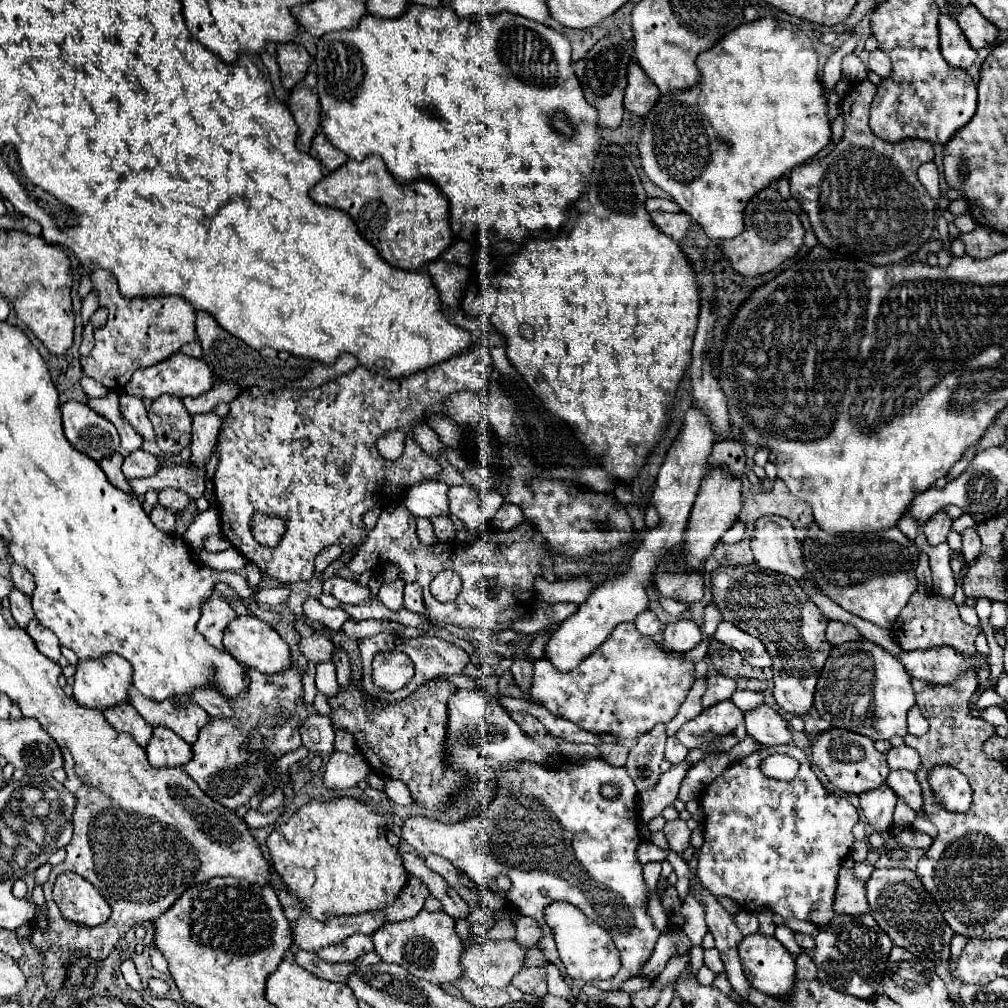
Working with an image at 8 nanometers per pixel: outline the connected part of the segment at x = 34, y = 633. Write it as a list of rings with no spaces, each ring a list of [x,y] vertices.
[[[31,620],[27,626],[27,634],[33,638],[35,646],[39,648],[39,652],[43,652],[47,658],[51,660],[59,660],[61,658],[61,648],[59,648],[59,640],[55,638],[55,634],[51,630],[47,630],[45,626],[41,626],[37,620]]]

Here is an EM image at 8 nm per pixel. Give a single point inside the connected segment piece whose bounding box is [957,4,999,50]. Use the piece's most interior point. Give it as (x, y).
(980, 32)

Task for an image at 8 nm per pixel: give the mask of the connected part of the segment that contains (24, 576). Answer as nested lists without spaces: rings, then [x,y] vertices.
[[[11,564],[11,580],[17,586],[17,590],[21,590],[25,594],[31,594],[35,588],[35,578],[29,574],[27,568],[21,568],[17,564]]]

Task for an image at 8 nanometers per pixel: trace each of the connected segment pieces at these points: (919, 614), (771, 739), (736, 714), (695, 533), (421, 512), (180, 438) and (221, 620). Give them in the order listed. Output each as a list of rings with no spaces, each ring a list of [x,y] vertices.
[[[931,590],[927,594],[915,592],[911,596],[911,600],[907,602],[907,606],[903,608],[903,612],[899,614],[897,622],[893,624],[893,636],[905,652],[927,650],[937,648],[937,646],[951,646],[951,648],[959,650],[961,654],[975,654],[977,652],[975,638],[979,632],[981,632],[979,628],[973,628],[959,618],[959,610],[957,610],[957,604],[953,602],[953,598],[943,598]]]
[[[767,704],[751,712],[745,712],[745,726],[747,726],[747,734],[753,736],[763,746],[793,744],[787,722],[781,718],[781,714],[777,714],[777,710],[773,710]]]
[[[719,702],[719,706],[705,708],[697,718],[689,720],[679,732],[677,738],[689,748],[703,748],[715,742],[719,736],[733,734],[737,724],[743,722],[743,712],[731,702]]]
[[[709,470],[701,482],[701,488],[685,530],[685,554],[687,554],[689,568],[703,566],[705,558],[713,552],[723,532],[737,522],[739,510],[741,510],[741,480],[733,474],[727,474],[727,470]]]
[[[439,480],[419,482],[405,492],[405,506],[411,510],[411,514],[423,518],[431,518],[437,514],[449,516],[447,490],[449,486]]]
[[[161,396],[153,400],[149,420],[165,454],[179,454],[191,442],[191,416],[181,398]]]
[[[211,596],[201,606],[201,620],[197,622],[197,630],[207,638],[207,642],[215,648],[223,648],[221,638],[223,630],[231,620],[235,620],[237,614],[229,606],[229,602],[221,596]]]

